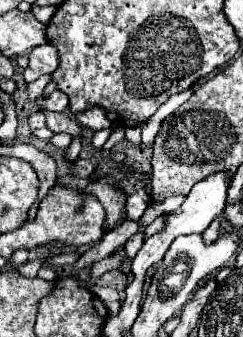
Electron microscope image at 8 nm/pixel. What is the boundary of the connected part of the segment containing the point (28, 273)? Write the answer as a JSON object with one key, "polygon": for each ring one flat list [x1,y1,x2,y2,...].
{"polygon":[[35,258,35,260,28,261,23,264,23,266,19,266,19,272,21,272,25,278,37,278,38,271,43,262,45,262,45,258]]}

